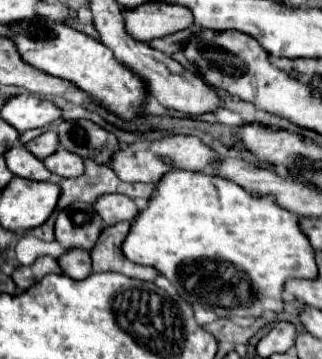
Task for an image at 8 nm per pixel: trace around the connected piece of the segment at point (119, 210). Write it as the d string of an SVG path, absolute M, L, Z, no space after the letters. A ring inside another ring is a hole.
M103 194L95 200L93 206L107 226L121 220L133 220L137 216L137 208L133 200L123 194Z

